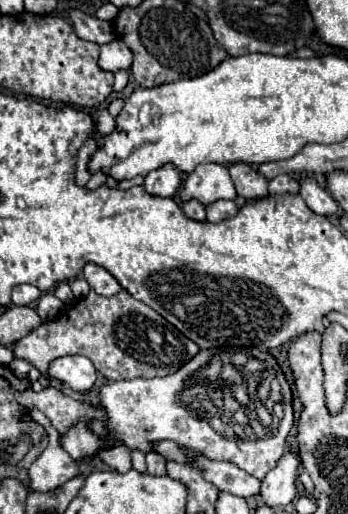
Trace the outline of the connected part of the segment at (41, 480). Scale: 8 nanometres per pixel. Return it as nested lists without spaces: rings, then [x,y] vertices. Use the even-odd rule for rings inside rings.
[[[31,409],[31,419],[45,427],[49,445],[39,455],[39,459],[29,467],[29,491],[47,493],[73,479],[79,473],[79,465],[61,449],[57,431],[47,421],[47,417],[39,413],[39,409]]]

